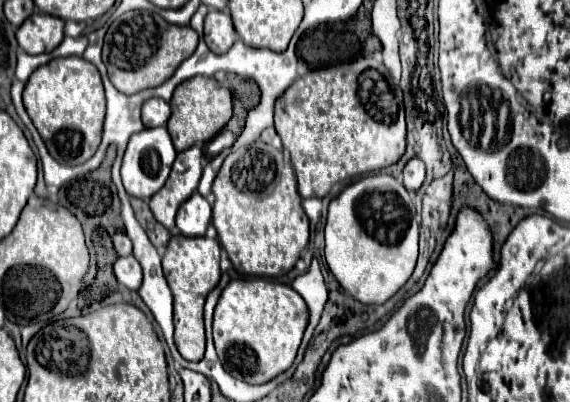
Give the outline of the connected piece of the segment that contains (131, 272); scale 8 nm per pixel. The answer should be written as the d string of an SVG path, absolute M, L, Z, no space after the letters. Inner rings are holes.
M134 256L118 258L114 264L114 274L118 282L130 290L138 290L142 284L142 268Z

